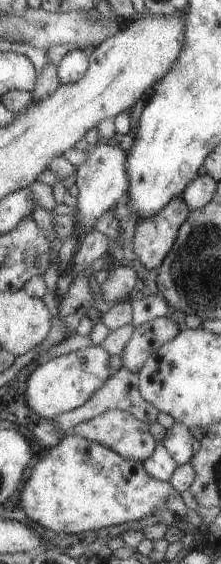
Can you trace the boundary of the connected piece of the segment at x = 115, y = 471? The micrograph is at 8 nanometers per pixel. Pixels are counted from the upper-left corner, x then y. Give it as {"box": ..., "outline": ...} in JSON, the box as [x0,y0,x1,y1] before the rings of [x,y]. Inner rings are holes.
{"box":[20,433,170,533],"outline":[[[68,433],[61,438],[54,438],[50,451],[32,468],[30,477],[24,484],[20,501],[30,519],[40,527],[56,533],[82,533],[95,530],[105,532],[106,527],[139,520],[150,514],[158,514],[166,508],[166,497],[170,495],[170,487],[165,481],[150,477],[142,462],[137,462],[101,443],[80,437],[76,433]]]}

